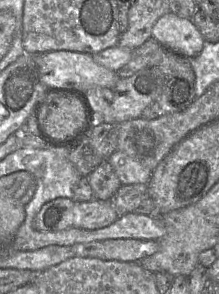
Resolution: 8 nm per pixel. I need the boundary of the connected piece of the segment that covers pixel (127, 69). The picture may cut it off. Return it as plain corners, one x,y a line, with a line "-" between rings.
153,38
148,39
141,46
133,50
130,61
117,71
120,78
130,77
142,69
153,67
159,68
163,73
163,85
160,87
160,93
143,110
142,118
156,119
170,113
179,112
194,102
197,98
195,94
195,73
190,59
164,47

